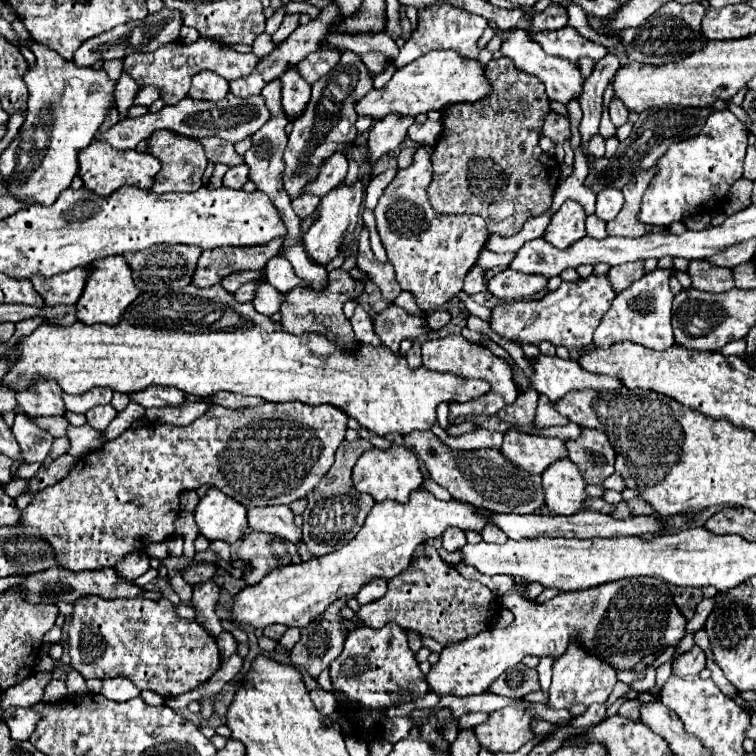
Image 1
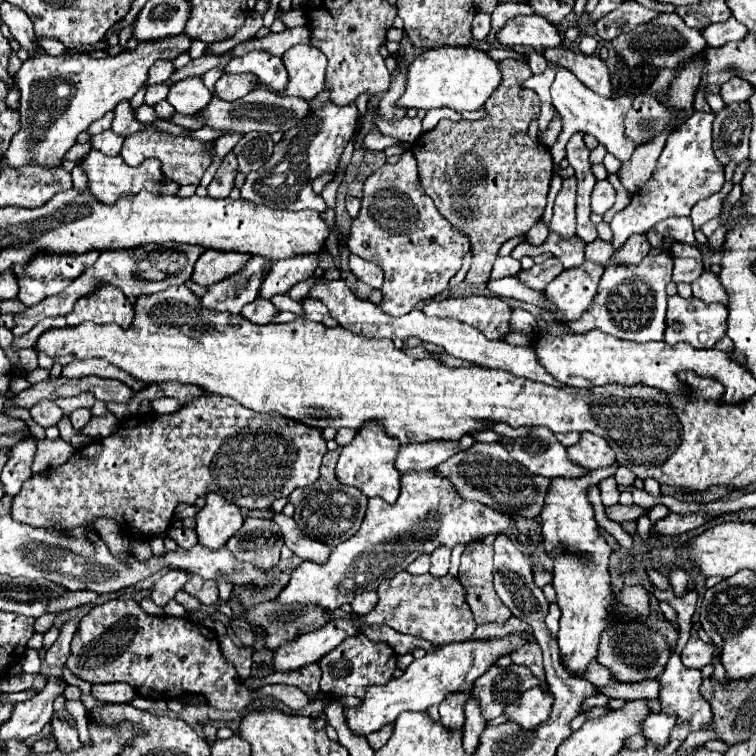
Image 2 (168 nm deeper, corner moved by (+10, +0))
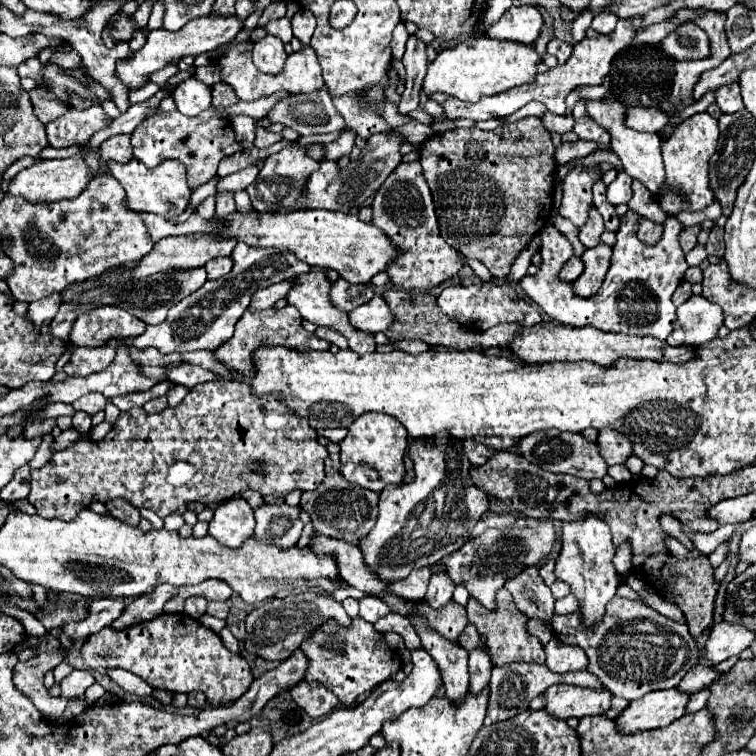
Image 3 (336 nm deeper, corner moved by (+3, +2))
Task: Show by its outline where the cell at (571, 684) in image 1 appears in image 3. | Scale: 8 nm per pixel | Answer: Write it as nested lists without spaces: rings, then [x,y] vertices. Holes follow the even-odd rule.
[[[583,514],[577,522],[563,522],[561,524],[561,552],[555,562],[555,576],[569,584],[571,594],[579,600],[579,614],[581,626],[589,628],[601,622],[607,604],[617,596],[617,588],[623,584],[619,572],[613,566],[615,546],[609,534],[609,526],[601,522],[595,514]]]

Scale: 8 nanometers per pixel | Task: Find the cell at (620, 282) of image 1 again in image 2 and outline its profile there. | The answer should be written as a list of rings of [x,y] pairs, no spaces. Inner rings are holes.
[[[632,234],[626,240],[626,244],[612,258],[622,262],[622,264],[640,264],[640,260],[644,256],[648,256],[650,250],[652,250],[652,246],[646,240],[646,234]]]

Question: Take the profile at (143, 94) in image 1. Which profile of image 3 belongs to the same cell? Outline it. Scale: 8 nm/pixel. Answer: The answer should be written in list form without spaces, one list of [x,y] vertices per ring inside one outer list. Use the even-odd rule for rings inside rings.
[[[267,34],[263,40],[259,40],[253,46],[253,64],[263,74],[279,74],[285,66],[287,52],[283,48],[283,42],[277,36]]]

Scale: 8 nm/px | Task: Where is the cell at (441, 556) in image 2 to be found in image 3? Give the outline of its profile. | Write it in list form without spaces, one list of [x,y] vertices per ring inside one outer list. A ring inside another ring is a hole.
[[[439,568],[431,580],[429,580],[429,588],[425,594],[425,600],[433,606],[433,608],[441,608],[443,604],[447,604],[453,596],[455,584],[451,582],[449,574],[445,574],[445,568]]]

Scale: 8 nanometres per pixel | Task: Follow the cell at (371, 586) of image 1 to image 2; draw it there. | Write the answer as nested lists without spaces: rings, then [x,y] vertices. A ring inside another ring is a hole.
[[[362,592],[362,594],[358,594],[354,600],[352,600],[352,612],[354,614],[358,614],[358,616],[364,616],[364,614],[368,614],[374,606],[376,606],[376,602],[378,602],[378,594],[376,592]]]

